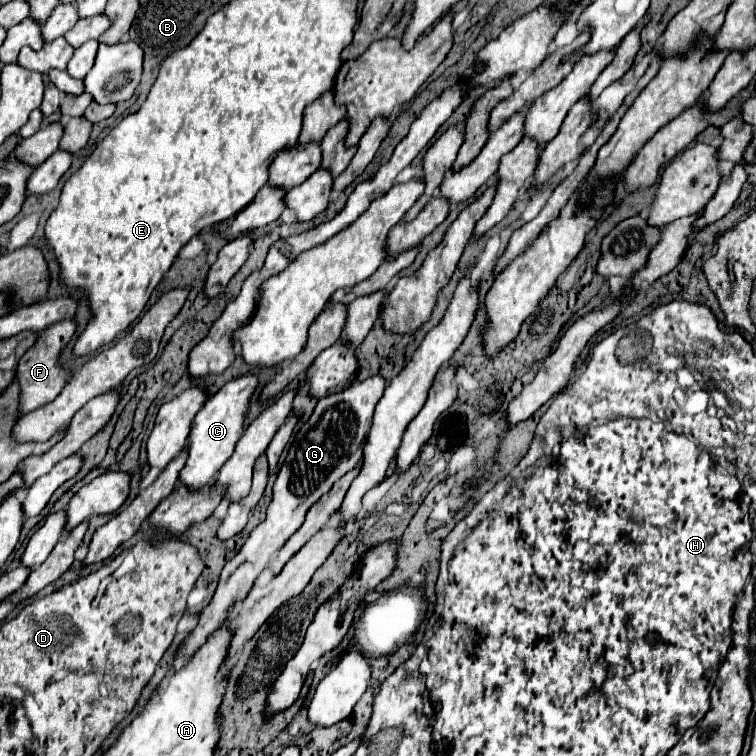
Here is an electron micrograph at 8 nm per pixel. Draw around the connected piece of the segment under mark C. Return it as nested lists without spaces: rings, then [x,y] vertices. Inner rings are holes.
[[[243,374],[239,378],[233,378],[227,382],[217,394],[209,396],[201,412],[195,416],[193,430],[189,434],[189,458],[185,468],[181,470],[179,482],[189,488],[201,488],[207,486],[219,468],[229,460],[233,454],[243,430],[245,430],[245,418],[251,406],[251,396],[259,384],[259,378],[255,374]]]

